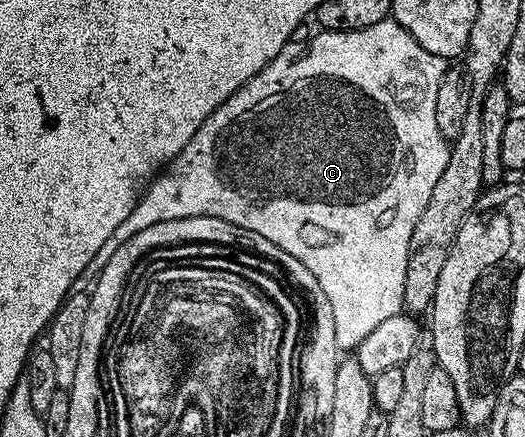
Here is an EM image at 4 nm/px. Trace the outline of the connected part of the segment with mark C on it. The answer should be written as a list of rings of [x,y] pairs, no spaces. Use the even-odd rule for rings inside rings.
[[[392,18],[383,22],[375,22],[375,26],[367,26],[363,30],[347,30],[346,32],[318,31],[318,36],[309,40],[304,48],[300,39],[294,38],[279,50],[279,54],[246,82],[223,106],[219,106],[199,130],[195,130],[195,138],[183,146],[183,150],[165,165],[163,171],[154,176],[153,183],[141,195],[141,201],[123,218],[115,234],[103,242],[103,250],[95,254],[89,264],[88,271],[96,274],[101,267],[119,250],[123,242],[127,242],[139,230],[147,230],[147,226],[155,226],[159,222],[171,222],[188,216],[214,216],[223,218],[225,224],[234,224],[241,228],[242,233],[254,237],[262,236],[267,242],[275,242],[286,257],[299,258],[311,274],[315,274],[315,282],[319,282],[323,294],[327,294],[327,302],[331,302],[331,318],[335,318],[335,342],[338,349],[356,350],[371,330],[382,325],[387,318],[400,313],[403,308],[403,278],[407,278],[407,258],[411,246],[411,234],[415,234],[415,222],[419,222],[419,214],[427,206],[431,198],[431,190],[435,190],[435,182],[443,175],[449,161],[450,141],[439,134],[439,125],[435,122],[435,94],[439,94],[439,82],[443,71],[440,56],[431,54],[419,46],[419,42],[409,39],[409,32]]]

